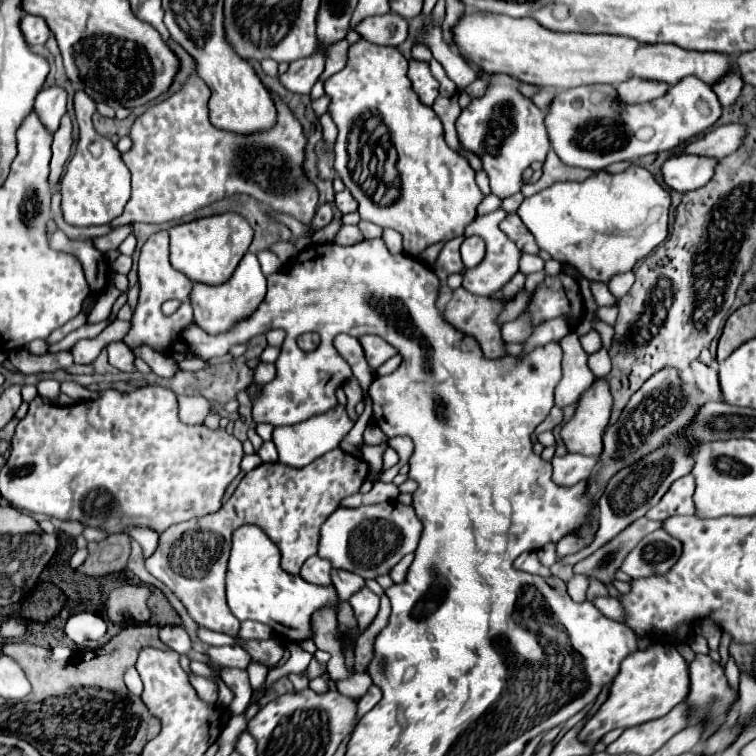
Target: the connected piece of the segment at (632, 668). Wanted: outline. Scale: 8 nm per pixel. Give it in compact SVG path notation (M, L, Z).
M654 643L646 651L636 651L628 655L620 663L620 671L614 677L608 699L598 707L598 711L586 721L582 731L578 733L578 741L582 743L596 743L608 731L616 727L634 727L652 719L666 715L674 705L684 701L690 691L690 677L688 677L688 663L670 643Z

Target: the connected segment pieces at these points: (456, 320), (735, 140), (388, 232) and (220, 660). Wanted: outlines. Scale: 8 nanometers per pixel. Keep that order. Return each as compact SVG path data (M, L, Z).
M460 287L448 301L444 319L464 335L474 337L486 359L498 359L504 355L500 325L496 323L496 317L502 311L502 307L502 301L468 295L468 291Z
M722 125L712 129L710 133L706 133L704 137L688 143L684 149L676 151L674 155L700 155L700 157L726 157L730 153L734 153L742 141L746 137L746 127L744 125Z
M385 228L383 229L382 238L392 254L398 254L403 251L402 236L397 231Z
M210 647L206 651L206 655L210 657L210 663L214 667L214 673L218 667L238 667L238 669L246 669L250 665L250 657L242 647Z

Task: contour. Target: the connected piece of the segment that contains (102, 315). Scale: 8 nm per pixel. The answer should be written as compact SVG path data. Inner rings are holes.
M116 287L104 289L104 291L100 293L100 297L98 297L98 301L96 301L94 309L92 309L92 313L88 315L88 323L104 321L104 319L110 315L110 311L112 311L112 307L114 307L114 303L116 303L118 297L120 297L120 291L118 291Z

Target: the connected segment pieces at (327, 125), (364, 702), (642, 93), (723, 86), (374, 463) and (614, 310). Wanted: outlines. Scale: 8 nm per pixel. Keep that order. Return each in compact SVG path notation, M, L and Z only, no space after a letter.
M324 113L320 117L320 123L322 123L322 131L324 131L324 141L328 147L332 147L336 143L336 125L330 119L330 113Z
M372 685L367 693L358 701L357 717L362 717L372 709L382 698L382 691L376 685Z
M628 79L616 87L622 103L644 103L662 97L668 91L668 83L646 83L646 79Z
M728 71L718 83L714 83L712 89L714 89L714 93L718 95L720 105L722 105L722 107L728 107L728 105L732 105L732 103L738 99L742 85L744 85L744 81L740 79L738 71Z
M363 444L362 459L368 463L370 471L382 469L382 453L386 447L372 447L372 445Z
M600 307L594 315L594 319L602 319L604 323L612 325L614 327L614 321L616 321L616 315L618 315L618 307Z

